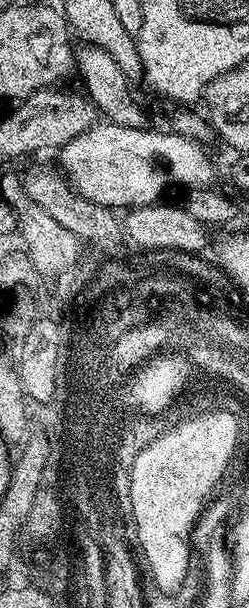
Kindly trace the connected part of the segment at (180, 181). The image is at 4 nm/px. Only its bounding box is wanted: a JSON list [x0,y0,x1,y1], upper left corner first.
[59,125,214,211]

